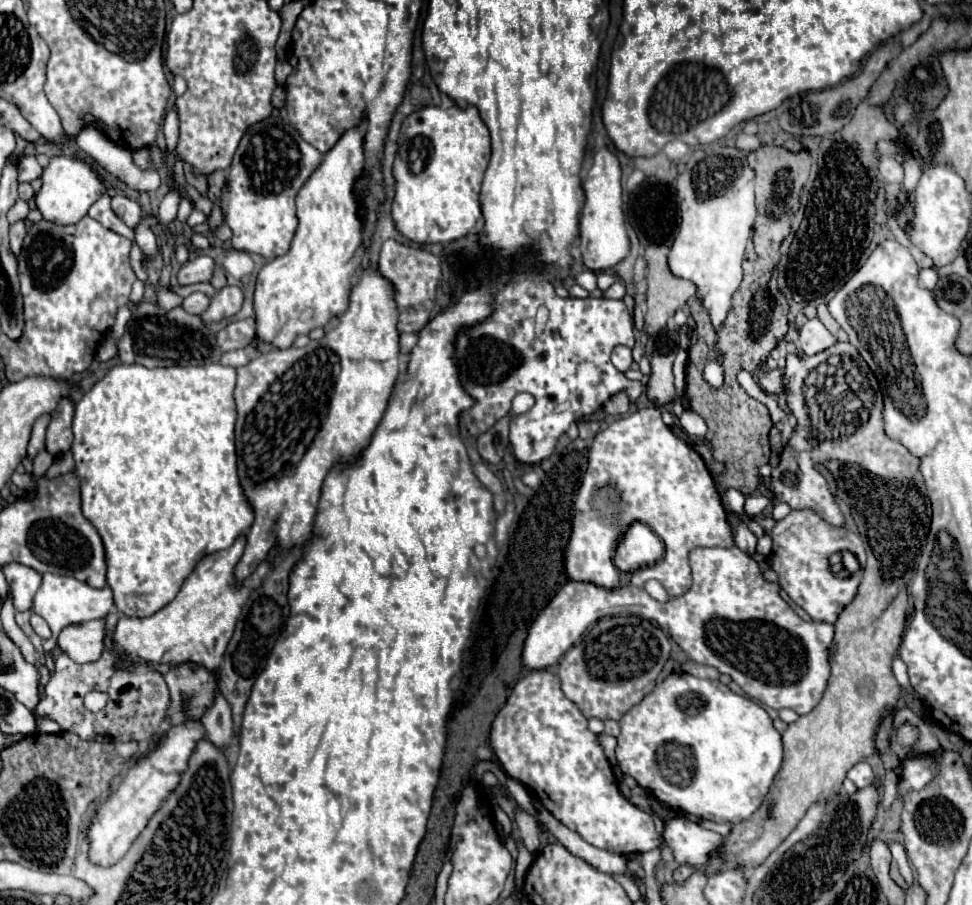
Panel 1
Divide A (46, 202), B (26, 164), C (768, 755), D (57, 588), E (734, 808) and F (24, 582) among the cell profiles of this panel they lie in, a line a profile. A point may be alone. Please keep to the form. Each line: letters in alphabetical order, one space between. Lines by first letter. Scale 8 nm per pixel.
A
B
C E
D
F

